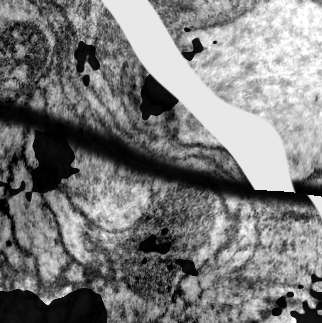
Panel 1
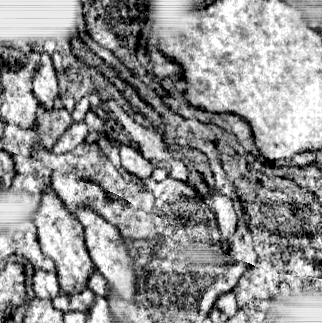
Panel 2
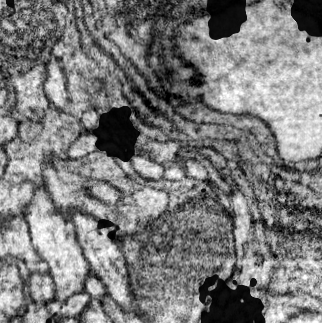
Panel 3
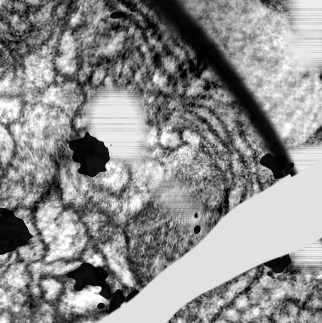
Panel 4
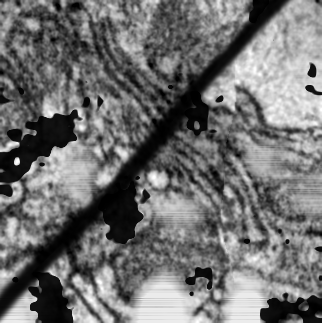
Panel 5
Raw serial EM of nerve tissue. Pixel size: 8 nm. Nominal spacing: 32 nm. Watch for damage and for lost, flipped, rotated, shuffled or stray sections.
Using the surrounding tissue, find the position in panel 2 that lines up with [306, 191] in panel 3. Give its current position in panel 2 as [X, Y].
[295, 184]

